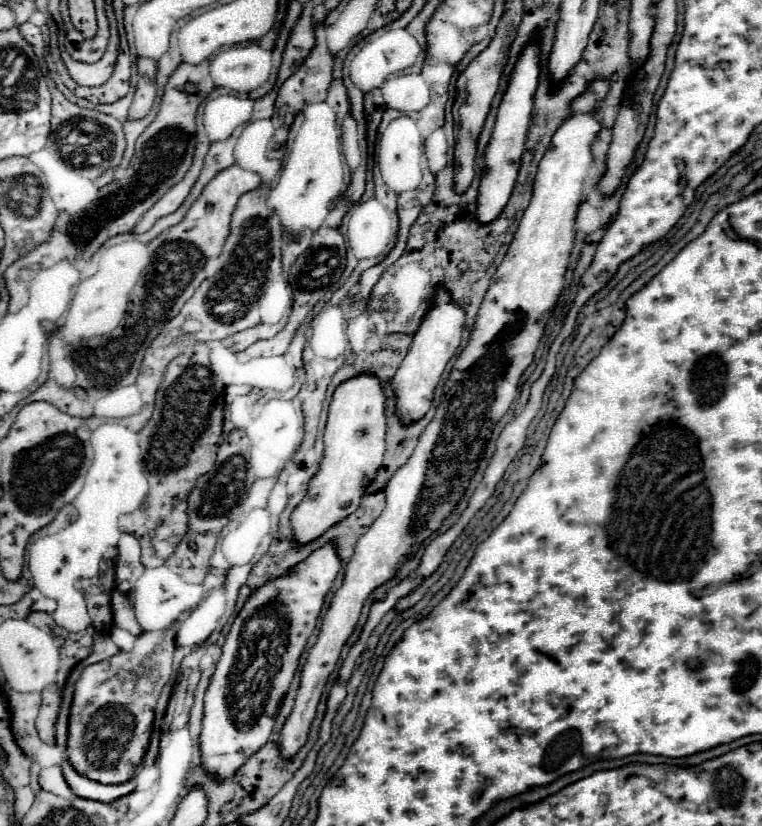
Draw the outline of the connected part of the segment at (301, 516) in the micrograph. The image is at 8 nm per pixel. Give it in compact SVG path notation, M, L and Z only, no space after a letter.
M361 372L355 378L341 382L329 404L329 420L325 428L325 454L317 474L309 482L305 500L291 514L291 526L295 526L295 538L311 542L327 532L335 522L351 514L351 500L361 498L363 490L375 478L383 464L385 452L385 392L377 374Z

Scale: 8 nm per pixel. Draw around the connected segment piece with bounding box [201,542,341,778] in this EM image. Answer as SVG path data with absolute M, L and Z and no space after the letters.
M327 542L323 548L311 552L303 562L289 568L287 576L269 580L267 584L253 590L239 610L227 638L223 644L223 654L217 662L217 668L209 680L205 692L205 712L203 712L203 730L201 730L201 758L203 766L217 774L219 778L227 778L239 770L239 766L255 754L271 736L275 714L279 704L289 690L289 684L297 672L301 652L317 626L317 618L321 614L325 594L331 590L331 584L341 568L341 560L337 556L337 548L333 542Z

